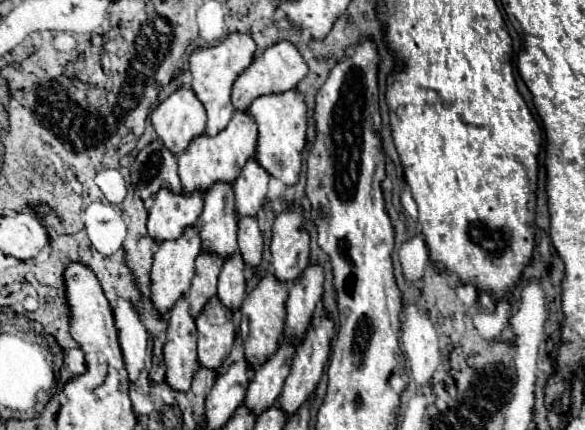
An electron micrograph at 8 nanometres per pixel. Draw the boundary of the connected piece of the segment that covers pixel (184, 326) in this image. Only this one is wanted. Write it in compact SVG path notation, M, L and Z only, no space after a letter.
M179 299L171 309L163 363L165 383L175 391L189 391L197 369L197 327L185 299Z

